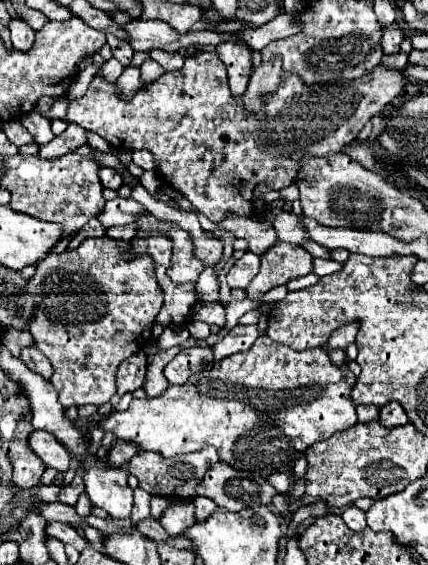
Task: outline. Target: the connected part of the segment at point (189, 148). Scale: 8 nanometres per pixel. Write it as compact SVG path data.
M197 52L195 56L185 58L183 68L165 72L151 86L143 86L131 102L119 100L113 84L105 82L101 76L95 76L89 84L87 94L79 100L69 102L65 120L77 122L85 130L97 132L117 150L151 150L157 162L157 170L165 178L165 182L175 186L193 204L193 208L205 214L211 222L223 220L225 212L261 220L265 214L263 194L267 190L281 190L289 186L299 170L299 160L303 156L325 156L329 152L341 152L345 144L357 138L357 134L373 114L381 114L383 108L403 92L403 86L403 74L397 70L385 70L383 66L377 66L361 80L327 82L313 86L307 86L295 74L283 74L277 92L267 96L265 110L251 116L243 110L241 98L231 96L227 70L217 54Z

